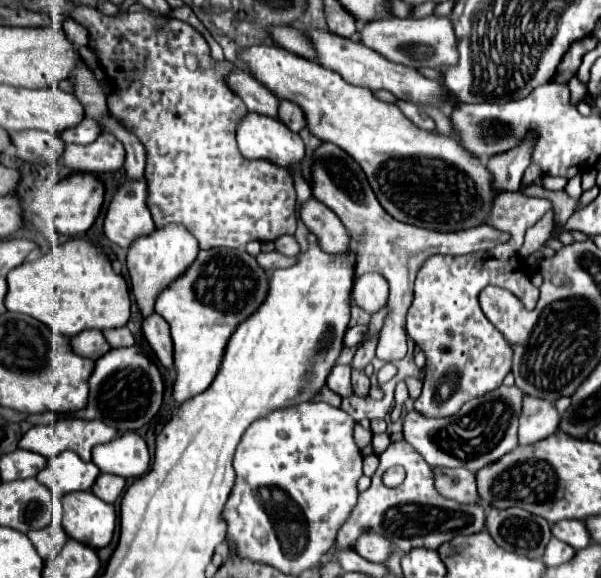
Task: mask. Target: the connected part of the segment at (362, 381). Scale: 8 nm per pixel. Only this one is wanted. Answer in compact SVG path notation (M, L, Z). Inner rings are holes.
M352 369L352 387L356 396L368 396L370 389L370 379L366 377L364 369Z

